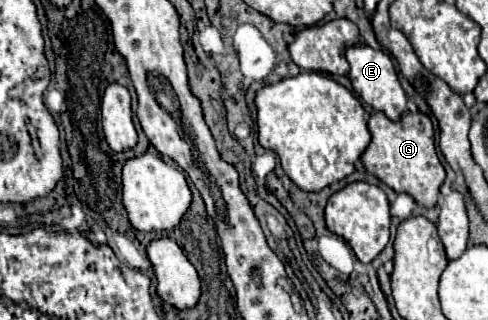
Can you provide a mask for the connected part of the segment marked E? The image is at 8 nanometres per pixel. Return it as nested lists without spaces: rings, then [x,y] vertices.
[[[358,44],[358,46],[350,46],[346,50],[346,60],[350,64],[350,72],[348,72],[348,78],[352,82],[352,88],[354,92],[368,104],[372,106],[374,110],[380,110],[384,112],[390,120],[398,120],[400,114],[406,110],[406,94],[398,82],[398,76],[396,76],[396,68],[394,68],[394,62],[392,58],[382,52],[382,50],[374,50],[366,44]]]

